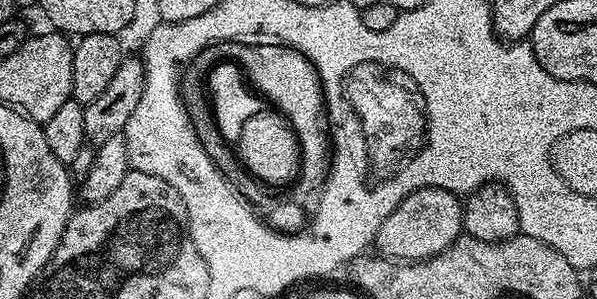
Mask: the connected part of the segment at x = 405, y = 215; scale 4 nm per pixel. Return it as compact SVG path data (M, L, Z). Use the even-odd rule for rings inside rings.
M419 189L386 218L386 223L378 227L378 235L374 242L379 256L401 263L424 261L428 257L437 257L446 251L464 233L464 206L457 194L445 189Z

